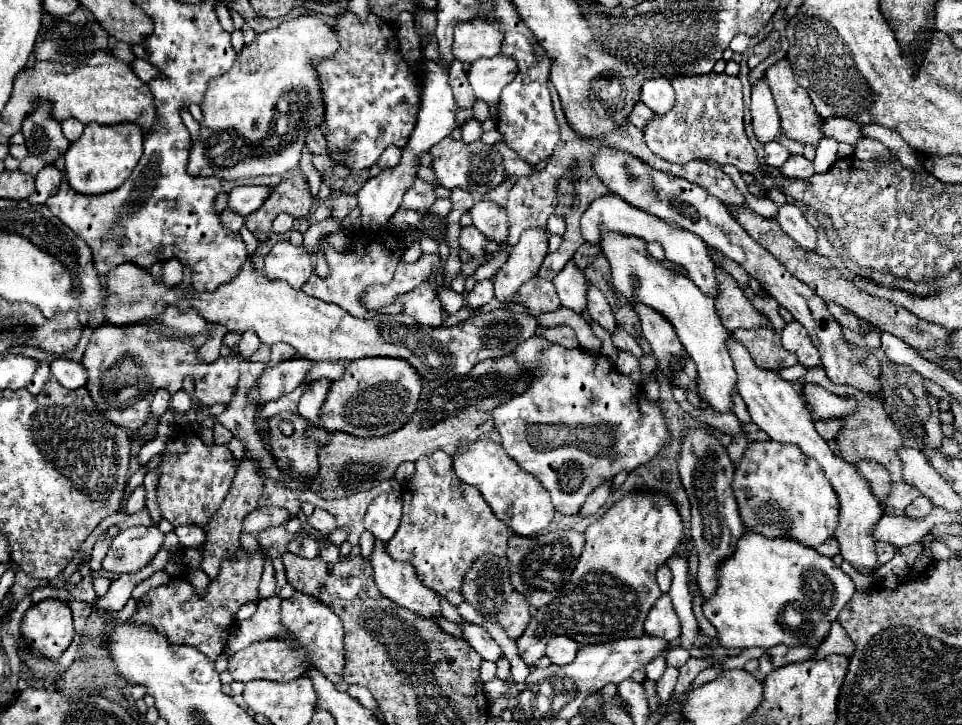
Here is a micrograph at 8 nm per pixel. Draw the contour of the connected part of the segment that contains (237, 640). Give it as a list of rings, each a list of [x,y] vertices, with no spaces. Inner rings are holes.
[[[272,596],[257,603],[257,610],[250,620],[236,622],[230,628],[226,656],[250,646],[252,642],[280,638],[286,640],[286,632],[280,624],[280,596]]]

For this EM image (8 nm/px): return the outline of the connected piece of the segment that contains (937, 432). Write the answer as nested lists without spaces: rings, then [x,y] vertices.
[[[929,393],[928,403],[931,408],[931,414],[930,418],[924,422],[924,428],[926,428],[926,434],[928,434],[930,446],[932,448],[940,448],[940,442],[942,442],[942,424],[939,421],[939,399]]]

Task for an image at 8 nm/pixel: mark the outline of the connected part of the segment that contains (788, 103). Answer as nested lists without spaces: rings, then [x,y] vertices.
[[[780,60],[780,62],[772,64],[772,66],[766,70],[766,80],[768,80],[770,90],[772,90],[772,96],[774,96],[774,100],[776,100],[776,108],[778,108],[778,114],[780,114],[780,130],[782,130],[782,134],[784,134],[786,138],[790,138],[790,140],[800,142],[800,144],[816,146],[816,144],[824,138],[822,118],[820,118],[820,114],[812,108],[812,100],[810,100],[808,92],[796,82],[790,62],[788,62],[788,60]]]

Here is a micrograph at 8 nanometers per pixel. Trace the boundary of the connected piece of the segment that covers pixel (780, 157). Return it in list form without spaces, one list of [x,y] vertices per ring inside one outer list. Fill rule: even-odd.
[[[768,142],[764,146],[764,162],[772,168],[780,168],[788,160],[790,152],[780,142]]]

